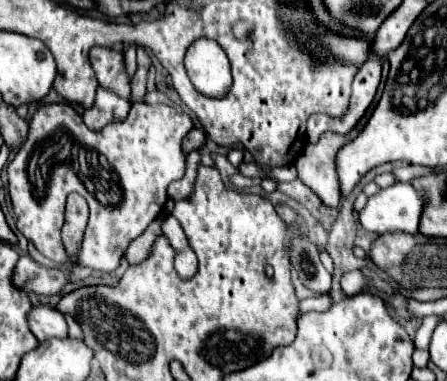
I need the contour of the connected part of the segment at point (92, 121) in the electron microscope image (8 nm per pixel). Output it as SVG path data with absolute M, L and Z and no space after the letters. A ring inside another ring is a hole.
M98 87L94 107L84 111L82 117L84 117L84 123L90 131L100 131L108 123L126 119L128 117L128 107L130 107L130 103L126 99L120 99L118 95Z

